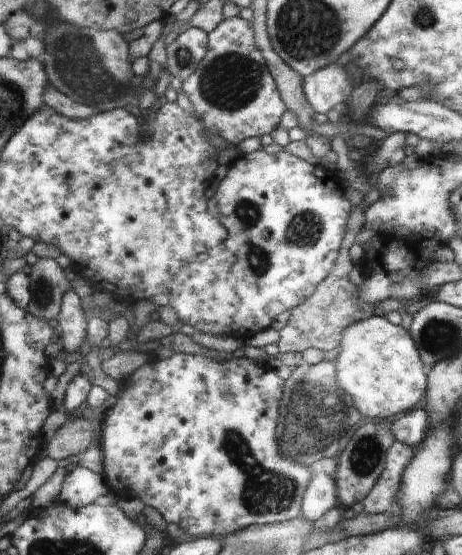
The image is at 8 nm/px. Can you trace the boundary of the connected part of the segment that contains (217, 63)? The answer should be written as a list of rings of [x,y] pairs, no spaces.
[[[239,16],[224,18],[208,33],[207,53],[197,65],[197,69],[185,79],[182,90],[189,97],[193,111],[199,115],[208,133],[235,147],[247,137],[261,137],[271,133],[279,126],[281,115],[287,111],[285,103],[281,101],[276,81],[256,46],[251,22]]]

